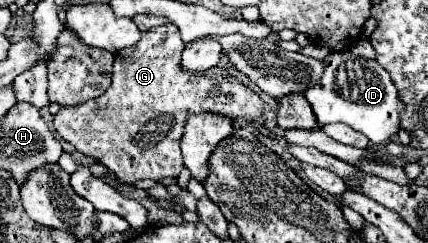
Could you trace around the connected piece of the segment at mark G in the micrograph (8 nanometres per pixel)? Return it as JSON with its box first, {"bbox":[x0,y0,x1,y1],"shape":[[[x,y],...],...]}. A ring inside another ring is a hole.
{"bbox":[55,24,265,184],"shape":[[[165,24],[143,32],[135,46],[129,46],[115,56],[113,82],[109,90],[75,108],[61,108],[55,114],[55,130],[79,152],[93,156],[117,174],[121,182],[135,184],[139,180],[177,178],[183,170],[179,140],[189,114],[217,112],[229,120],[255,122],[265,114],[265,102],[239,78],[223,66],[207,72],[183,72],[179,56],[185,42],[179,28]]]}

